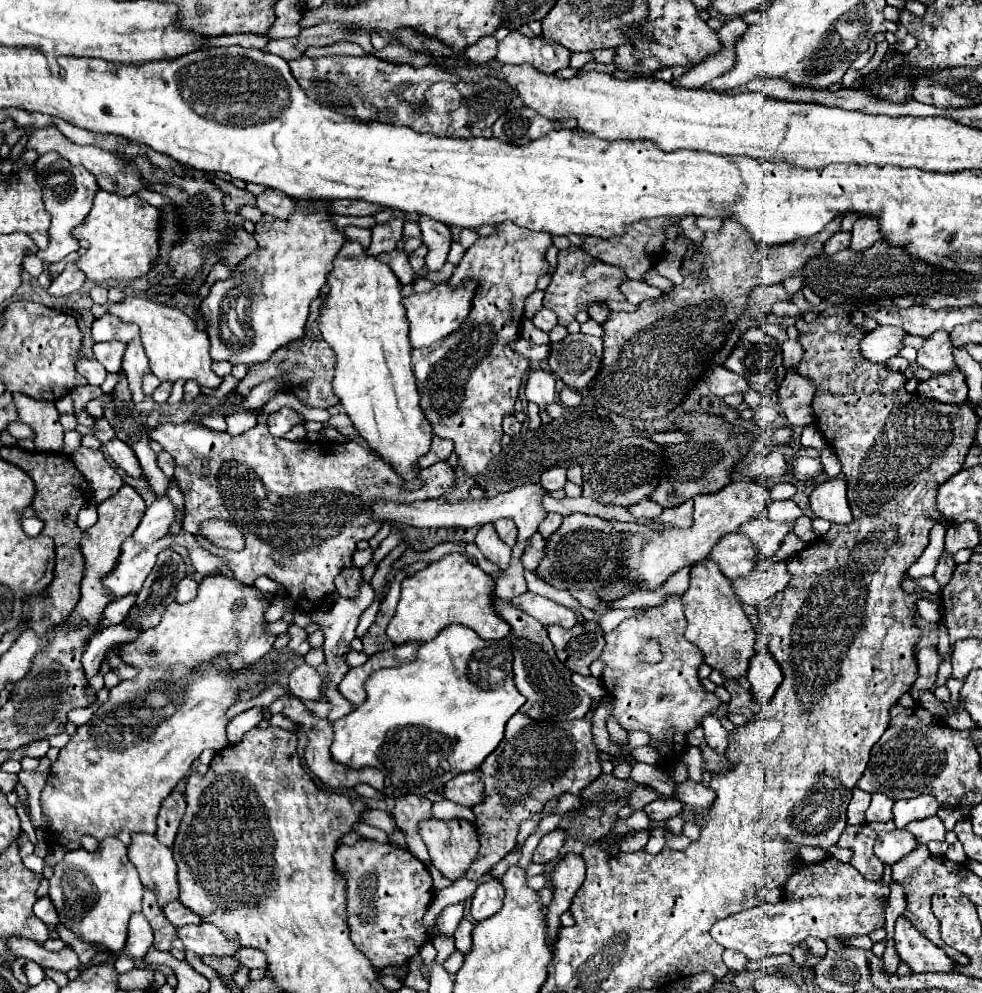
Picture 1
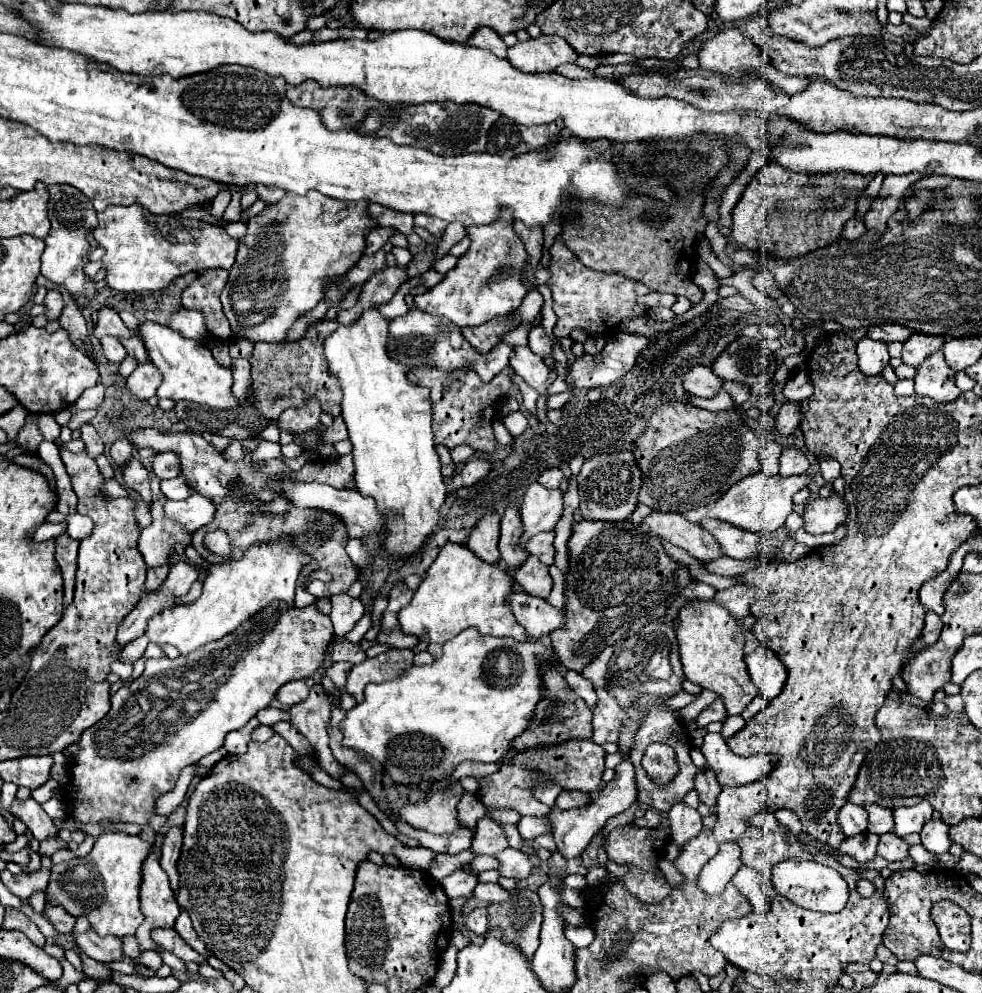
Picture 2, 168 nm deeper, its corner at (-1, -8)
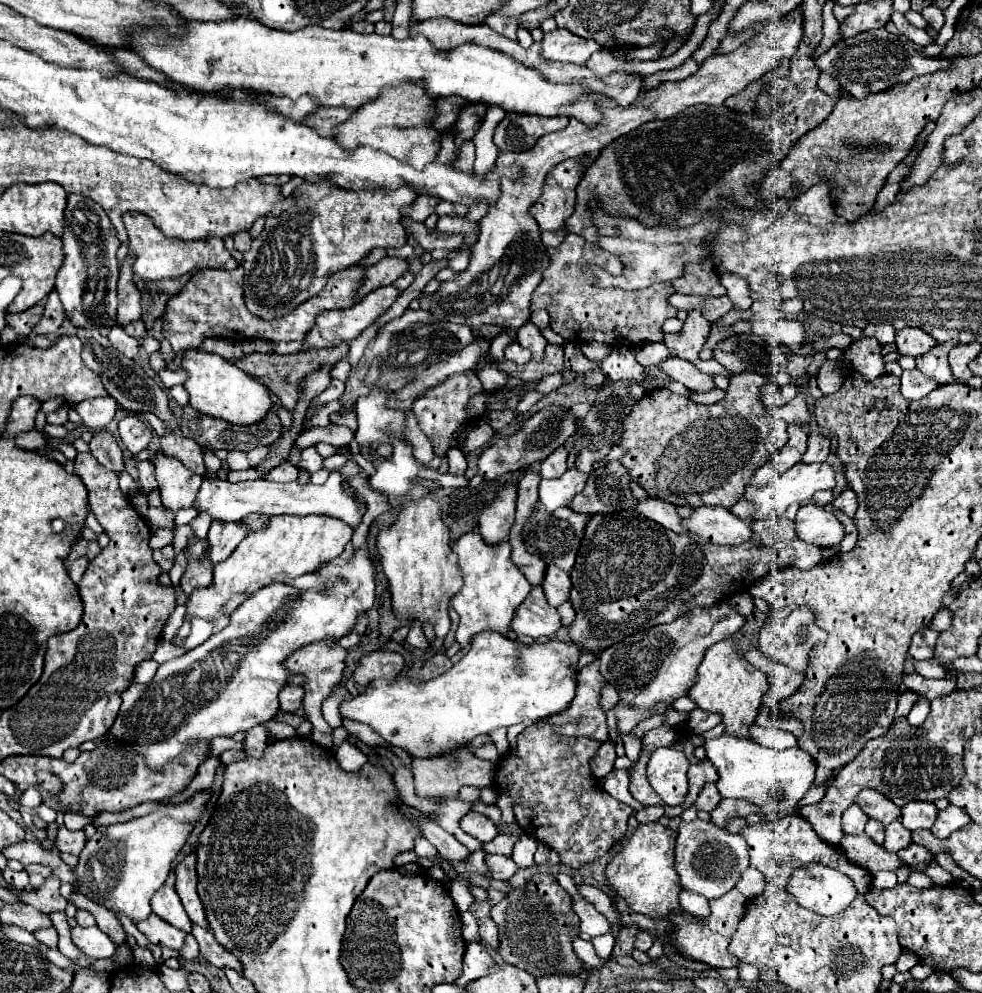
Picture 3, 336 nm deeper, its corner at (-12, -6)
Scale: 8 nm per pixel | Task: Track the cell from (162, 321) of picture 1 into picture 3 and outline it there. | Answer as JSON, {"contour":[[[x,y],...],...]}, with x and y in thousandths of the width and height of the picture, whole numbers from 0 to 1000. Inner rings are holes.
{"contour":[[[189,351],[185,360],[185,372],[193,378],[187,386],[187,392],[193,398],[193,408],[204,416],[226,420],[238,428],[257,428],[263,426],[275,412],[277,404],[273,392],[257,384],[253,376],[242,372],[238,366],[232,366],[224,358],[204,351]]]}

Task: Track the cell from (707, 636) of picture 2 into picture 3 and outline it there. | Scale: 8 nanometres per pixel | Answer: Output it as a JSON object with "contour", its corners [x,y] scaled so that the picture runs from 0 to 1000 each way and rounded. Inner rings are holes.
{"contour":[[[743,641],[719,654],[717,664],[711,670],[711,686],[705,692],[703,702],[717,716],[731,716],[735,720],[735,728],[739,730],[739,738],[762,742],[762,732],[768,728],[776,702],[780,700],[782,684],[774,674],[766,672],[749,652],[752,648]]]}

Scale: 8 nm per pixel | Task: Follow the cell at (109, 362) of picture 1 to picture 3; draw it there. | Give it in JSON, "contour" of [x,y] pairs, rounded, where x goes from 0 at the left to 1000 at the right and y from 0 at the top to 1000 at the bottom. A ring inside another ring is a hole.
{"contour":[[[116,327],[116,329],[114,329],[114,333],[112,333],[112,337],[110,337],[110,341],[112,341],[112,345],[114,345],[122,355],[126,355],[128,360],[136,362],[136,360],[141,358],[143,343],[141,343],[141,341],[136,341],[136,339],[132,339],[132,337],[128,337],[124,329]]]}

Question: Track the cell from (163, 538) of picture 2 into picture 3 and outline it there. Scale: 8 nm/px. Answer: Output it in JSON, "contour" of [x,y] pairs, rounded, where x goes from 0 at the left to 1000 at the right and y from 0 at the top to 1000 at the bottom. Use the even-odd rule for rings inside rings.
{"contour":[[[157,458],[155,466],[159,470],[159,484],[163,490],[167,513],[179,519],[183,513],[196,511],[206,480],[191,474],[183,464],[177,464],[169,458]]]}

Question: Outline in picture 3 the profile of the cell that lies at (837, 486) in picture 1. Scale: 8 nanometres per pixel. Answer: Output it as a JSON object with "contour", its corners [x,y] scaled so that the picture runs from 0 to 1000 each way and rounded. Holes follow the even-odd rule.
{"contour":[[[827,507],[815,511],[811,535],[815,543],[833,551],[847,551],[859,543],[859,529],[845,515]]]}

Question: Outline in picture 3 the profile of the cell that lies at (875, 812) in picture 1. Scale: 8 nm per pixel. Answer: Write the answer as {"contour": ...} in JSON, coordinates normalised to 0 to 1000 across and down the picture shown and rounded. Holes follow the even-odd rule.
{"contour":[[[878,795],[874,799],[872,809],[880,815],[880,819],[886,825],[896,827],[898,831],[906,831],[908,827],[914,827],[919,823],[919,815],[914,811],[910,811],[906,805],[902,805],[900,801],[896,801],[888,795]]]}

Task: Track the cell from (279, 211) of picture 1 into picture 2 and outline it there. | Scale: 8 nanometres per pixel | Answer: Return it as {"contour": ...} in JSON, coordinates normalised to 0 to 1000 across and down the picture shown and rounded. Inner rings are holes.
{"contour":[[[260,188],[260,190],[262,190],[262,194],[264,194],[264,198],[270,200],[274,206],[276,206],[276,204],[282,204],[282,202],[290,196],[290,192],[280,190],[280,188]]]}

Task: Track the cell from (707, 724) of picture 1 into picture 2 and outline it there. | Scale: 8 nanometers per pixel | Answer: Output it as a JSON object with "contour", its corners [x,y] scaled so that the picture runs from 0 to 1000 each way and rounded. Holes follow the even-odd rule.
{"contour":[[[732,738],[718,740],[714,758],[720,764],[720,772],[728,776],[734,793],[771,789],[771,784],[779,784],[779,780],[783,780],[783,776],[791,768],[791,762],[783,758],[771,758],[763,762],[748,760]]]}

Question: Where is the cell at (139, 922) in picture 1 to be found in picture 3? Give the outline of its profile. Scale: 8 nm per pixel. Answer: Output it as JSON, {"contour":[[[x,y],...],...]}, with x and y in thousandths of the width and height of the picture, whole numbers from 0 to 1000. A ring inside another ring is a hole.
{"contour":[[[98,932],[94,934],[75,934],[73,936],[73,948],[77,950],[77,954],[81,954],[86,958],[86,962],[94,964],[94,966],[112,966],[118,958],[116,948],[104,940]]]}

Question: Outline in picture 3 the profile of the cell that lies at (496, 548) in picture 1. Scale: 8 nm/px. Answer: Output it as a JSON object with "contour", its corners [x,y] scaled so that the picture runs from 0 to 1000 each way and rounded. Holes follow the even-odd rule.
{"contour":[[[515,488],[507,501],[489,517],[489,539],[493,547],[505,549],[509,545],[515,545],[519,531],[523,527],[523,513],[525,513],[525,490]]]}

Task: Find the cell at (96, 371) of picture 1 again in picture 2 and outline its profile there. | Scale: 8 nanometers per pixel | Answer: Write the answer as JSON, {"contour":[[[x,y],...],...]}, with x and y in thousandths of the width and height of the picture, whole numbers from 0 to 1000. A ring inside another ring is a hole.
{"contour":[[[97,388],[89,394],[82,396],[82,400],[78,402],[78,406],[74,406],[74,412],[76,414],[85,414],[85,412],[99,412],[103,406],[105,406],[105,388]]]}

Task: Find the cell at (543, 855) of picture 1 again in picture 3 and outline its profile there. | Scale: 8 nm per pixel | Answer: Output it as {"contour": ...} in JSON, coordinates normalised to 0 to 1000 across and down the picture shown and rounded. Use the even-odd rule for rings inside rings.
{"contour":[[[495,861],[495,869],[501,875],[503,885],[515,887],[527,877],[527,871],[521,867],[521,863],[515,863],[515,861]]]}

